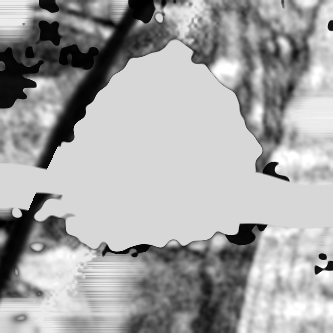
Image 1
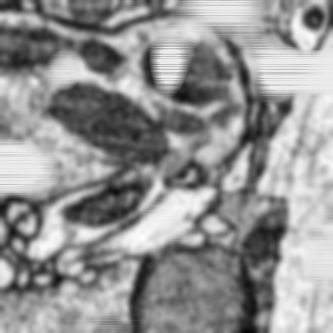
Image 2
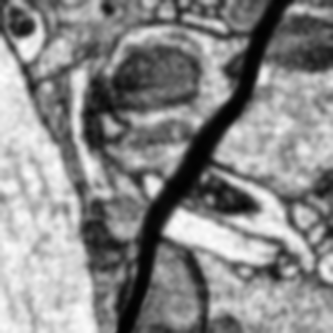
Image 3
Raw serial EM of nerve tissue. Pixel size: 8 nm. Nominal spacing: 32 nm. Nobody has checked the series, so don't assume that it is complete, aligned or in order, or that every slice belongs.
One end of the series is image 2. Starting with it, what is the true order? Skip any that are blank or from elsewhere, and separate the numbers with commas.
2, 3, 1

